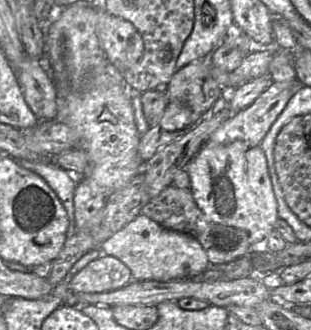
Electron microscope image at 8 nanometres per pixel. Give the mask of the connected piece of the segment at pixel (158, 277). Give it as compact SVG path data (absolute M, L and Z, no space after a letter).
M143 214L108 238L99 249L103 254L113 256L125 264L135 281L167 282L193 278L210 267L205 250L194 237L168 230Z

